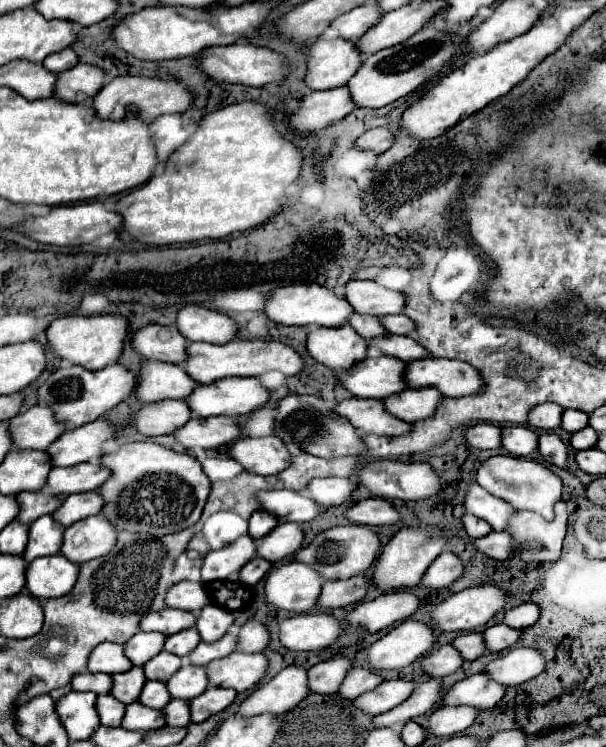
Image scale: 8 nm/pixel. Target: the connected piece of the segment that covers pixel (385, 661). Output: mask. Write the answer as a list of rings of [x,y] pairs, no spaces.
[[[404,620],[368,648],[372,670],[400,670],[416,658],[428,654],[434,646],[432,626],[416,620]]]

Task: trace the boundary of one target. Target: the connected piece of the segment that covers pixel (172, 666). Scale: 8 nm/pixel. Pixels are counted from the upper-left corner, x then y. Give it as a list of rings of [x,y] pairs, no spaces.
[[[162,650],[158,656],[154,656],[152,660],[148,660],[144,664],[144,672],[148,680],[160,680],[160,682],[168,682],[172,678],[172,674],[176,674],[180,668],[180,658]]]

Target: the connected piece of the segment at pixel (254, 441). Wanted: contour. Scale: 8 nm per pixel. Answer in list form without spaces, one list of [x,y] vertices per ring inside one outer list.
[[[278,436],[240,438],[230,446],[230,456],[238,460],[244,470],[262,476],[280,474],[292,462],[292,454]]]

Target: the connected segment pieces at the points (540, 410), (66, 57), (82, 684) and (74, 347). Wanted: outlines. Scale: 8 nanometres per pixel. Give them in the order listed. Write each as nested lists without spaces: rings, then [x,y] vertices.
[[[552,402],[550,404],[538,404],[530,412],[530,422],[536,422],[536,424],[530,424],[530,426],[542,428],[542,430],[554,430],[562,424],[562,412],[564,412],[564,408],[558,404],[552,404]]]
[[[66,48],[66,50],[62,50],[62,52],[50,54],[42,64],[44,64],[50,72],[60,74],[60,72],[76,66],[76,64],[78,64],[78,56],[76,56],[76,52],[74,52],[72,48]]]
[[[78,674],[72,680],[72,688],[76,692],[94,692],[94,694],[110,694],[112,690],[112,676],[110,674]]]
[[[96,314],[96,316],[62,316],[56,318],[48,330],[46,338],[52,344],[54,352],[70,360],[78,366],[86,366],[90,370],[102,370],[110,364],[116,364],[120,354],[124,352],[126,340],[130,332],[130,322],[124,314]]]

